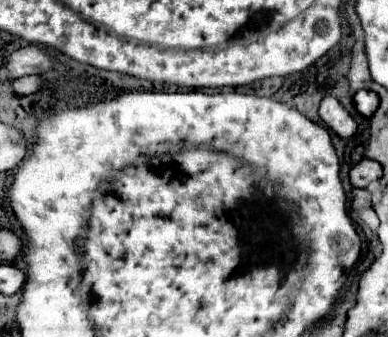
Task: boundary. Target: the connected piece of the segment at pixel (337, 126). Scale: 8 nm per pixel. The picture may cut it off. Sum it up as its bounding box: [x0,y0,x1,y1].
[320,97,356,137]

